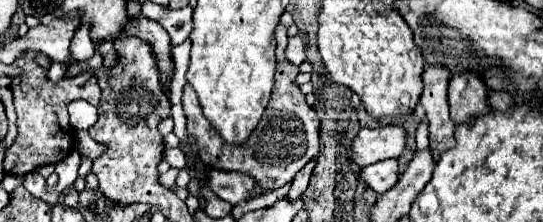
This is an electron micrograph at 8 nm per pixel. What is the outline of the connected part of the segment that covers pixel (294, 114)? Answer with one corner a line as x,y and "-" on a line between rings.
282,23
276,29
276,41
278,41
278,47
276,47
276,75
274,75
272,99
270,99
260,123
256,125
254,133
242,145
228,145
218,137
218,131
214,131
214,127
206,121
202,107
198,103
198,95
194,93
192,85
186,83
184,95
182,95
182,107
184,107
186,119
188,119
188,123
186,123
188,133
196,139
198,155
200,155
202,163
208,169
240,171
240,173
254,177
256,185
254,185
254,191
250,193
250,197
258,197
258,195
270,193
278,187
284,187
286,183
290,183
296,177
296,173
310,159
314,159
318,155
320,119
318,119
316,111
306,103
298,85
294,85
294,79
298,75
298,67
294,63
290,63
284,55
288,35
286,35
286,27

